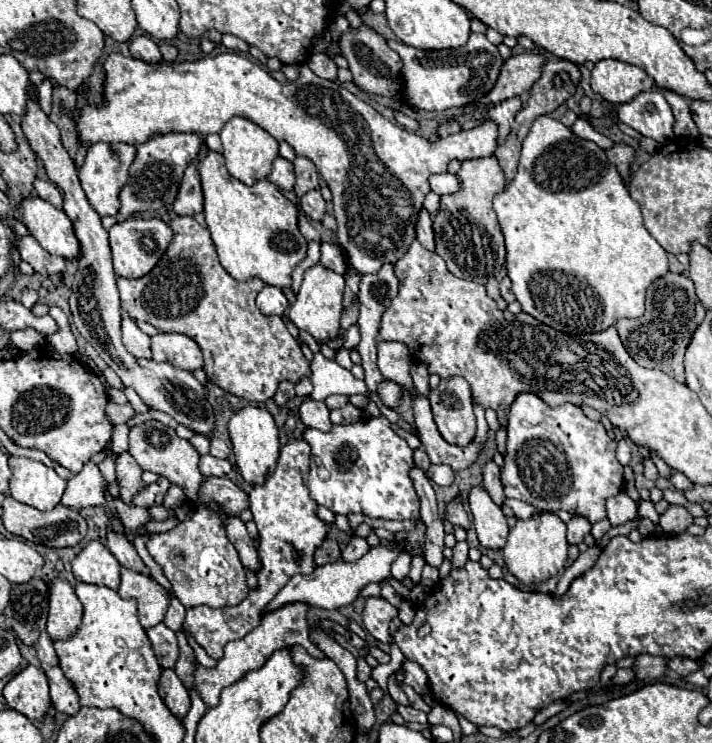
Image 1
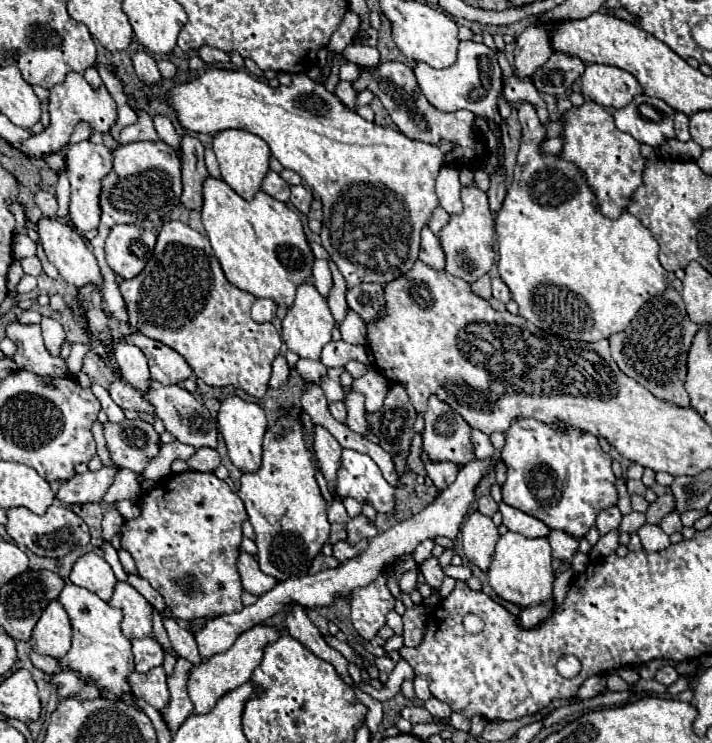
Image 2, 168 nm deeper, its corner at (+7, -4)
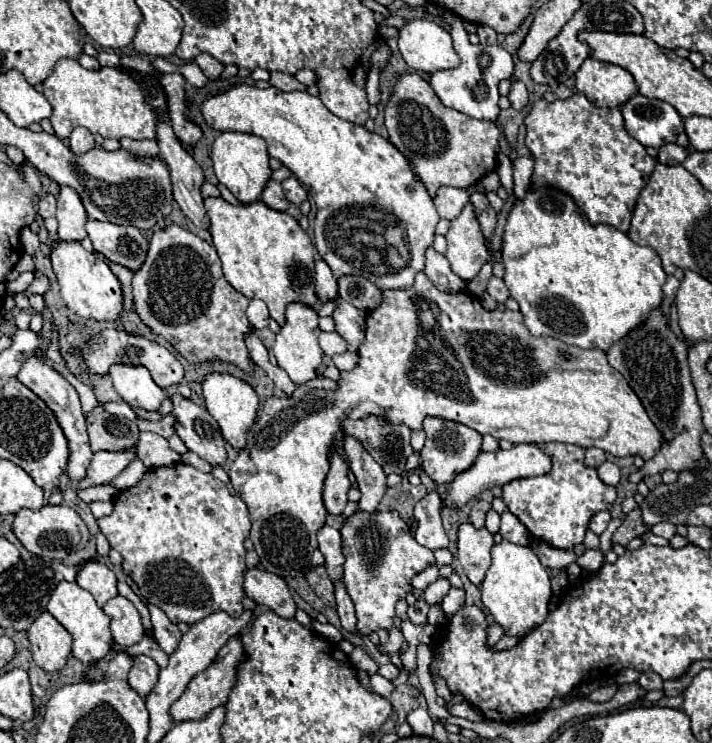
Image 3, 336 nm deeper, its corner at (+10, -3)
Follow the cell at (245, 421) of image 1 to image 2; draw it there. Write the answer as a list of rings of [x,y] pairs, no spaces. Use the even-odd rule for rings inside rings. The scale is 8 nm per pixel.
[[[227,397],[221,401],[221,409],[217,415],[219,431],[225,439],[229,459],[233,465],[243,473],[255,473],[261,467],[261,455],[263,455],[263,435],[267,431],[267,419],[263,409],[257,403],[243,401],[239,397]]]

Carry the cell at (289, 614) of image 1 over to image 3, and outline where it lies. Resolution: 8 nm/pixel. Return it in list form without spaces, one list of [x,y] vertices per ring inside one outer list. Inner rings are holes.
[[[230,638],[220,650],[218,650],[218,656],[216,660],[200,674],[196,674],[188,686],[186,686],[186,692],[170,706],[170,716],[174,722],[184,722],[184,720],[202,720],[206,718],[216,706],[222,706],[226,704],[228,700],[228,694],[236,682],[236,666],[244,660],[244,648],[242,648],[242,642],[238,638]]]

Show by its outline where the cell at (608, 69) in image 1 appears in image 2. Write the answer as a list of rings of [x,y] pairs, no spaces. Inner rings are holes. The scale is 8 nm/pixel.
[[[587,65],[581,75],[581,93],[599,105],[619,109],[631,103],[643,89],[631,73],[619,67]]]

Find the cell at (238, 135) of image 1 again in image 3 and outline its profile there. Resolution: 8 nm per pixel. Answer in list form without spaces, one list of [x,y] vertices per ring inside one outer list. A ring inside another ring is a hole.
[[[222,132],[214,144],[212,144],[212,162],[214,162],[214,174],[220,184],[224,184],[240,202],[250,204],[256,202],[270,180],[270,166],[268,166],[268,150],[266,142],[254,134],[242,134],[242,132]]]

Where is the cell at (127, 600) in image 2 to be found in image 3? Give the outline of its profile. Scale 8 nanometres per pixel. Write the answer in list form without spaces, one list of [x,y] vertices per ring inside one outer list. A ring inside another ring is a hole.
[[[118,594],[116,598],[108,600],[102,606],[102,610],[112,618],[110,632],[116,644],[132,646],[144,638],[144,626],[140,622],[140,614],[130,600]]]

